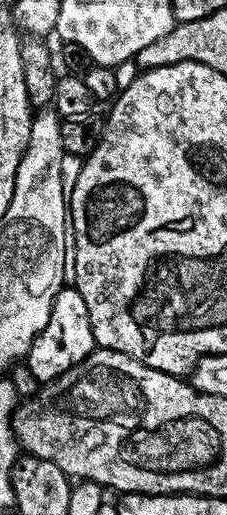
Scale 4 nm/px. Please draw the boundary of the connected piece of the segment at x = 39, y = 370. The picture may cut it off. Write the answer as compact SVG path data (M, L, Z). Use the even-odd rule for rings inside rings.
M63 286L60 294L56 294L48 326L44 326L44 330L40 330L40 334L32 342L24 363L35 380L49 382L72 370L72 366L76 366L81 360L88 359L95 347L92 322L88 318L88 306L84 306L84 298L80 298L77 288Z

